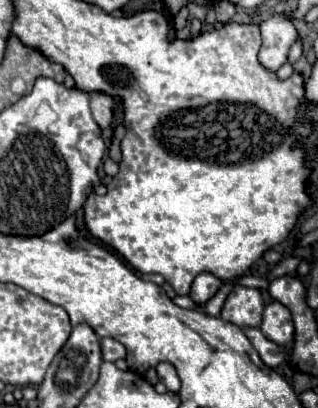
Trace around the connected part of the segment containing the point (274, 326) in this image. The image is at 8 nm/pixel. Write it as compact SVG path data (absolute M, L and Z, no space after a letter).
M271 302L269 306L265 306L261 330L267 338L271 338L271 342L279 342L279 346L293 342L295 328L293 328L291 312L281 302Z

